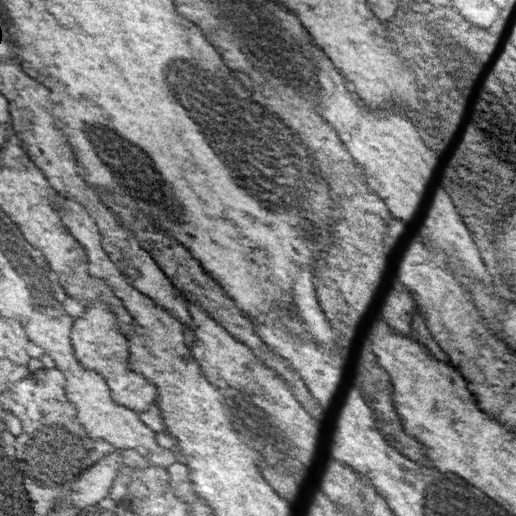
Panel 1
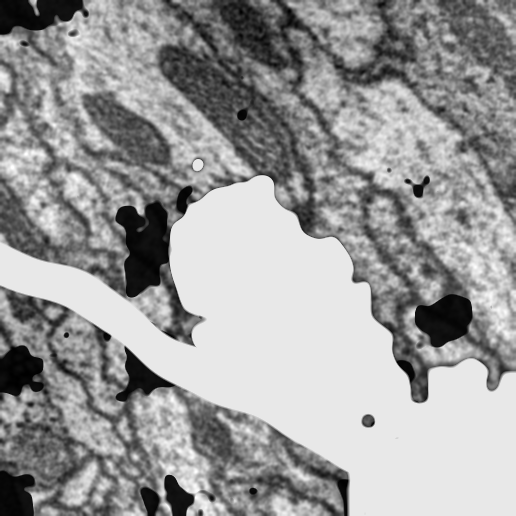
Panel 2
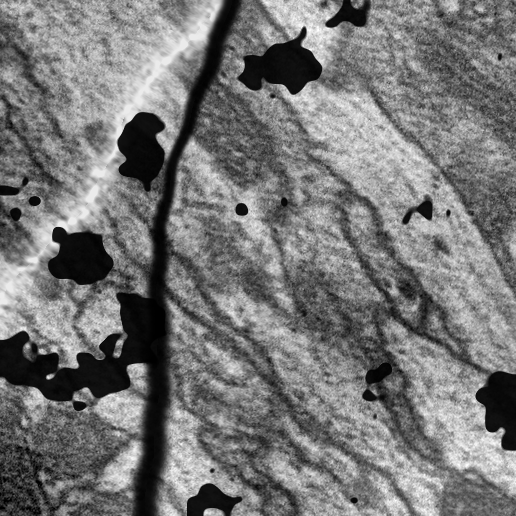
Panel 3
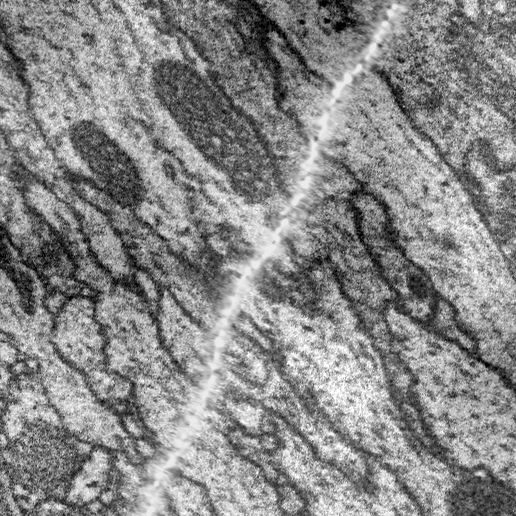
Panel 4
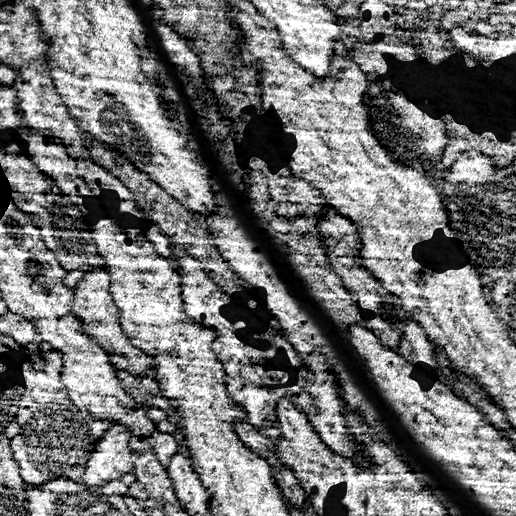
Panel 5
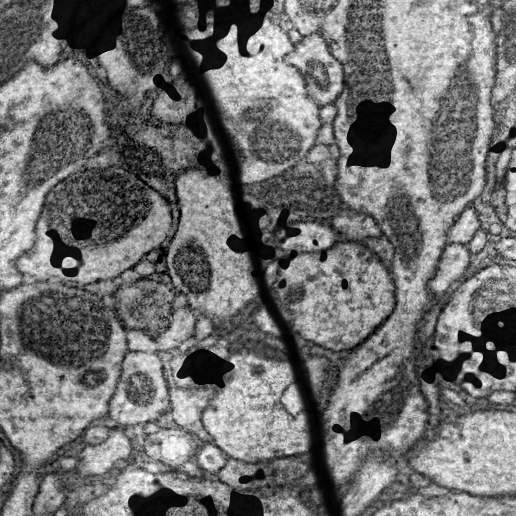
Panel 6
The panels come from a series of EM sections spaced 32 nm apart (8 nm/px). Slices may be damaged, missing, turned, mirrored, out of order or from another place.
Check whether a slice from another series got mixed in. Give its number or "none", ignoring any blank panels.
6

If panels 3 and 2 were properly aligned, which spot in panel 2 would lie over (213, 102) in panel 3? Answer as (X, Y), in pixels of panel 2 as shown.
(235, 100)

